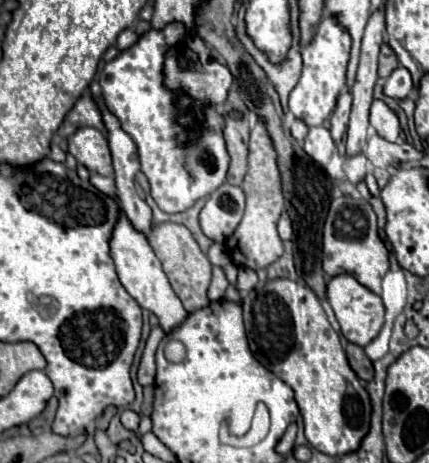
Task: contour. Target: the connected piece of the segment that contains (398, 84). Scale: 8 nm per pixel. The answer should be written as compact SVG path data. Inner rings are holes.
M399 66L391 72L391 76L387 78L385 82L385 94L391 96L391 98L407 98L407 94L413 90L413 80L411 80L411 74L405 66Z

